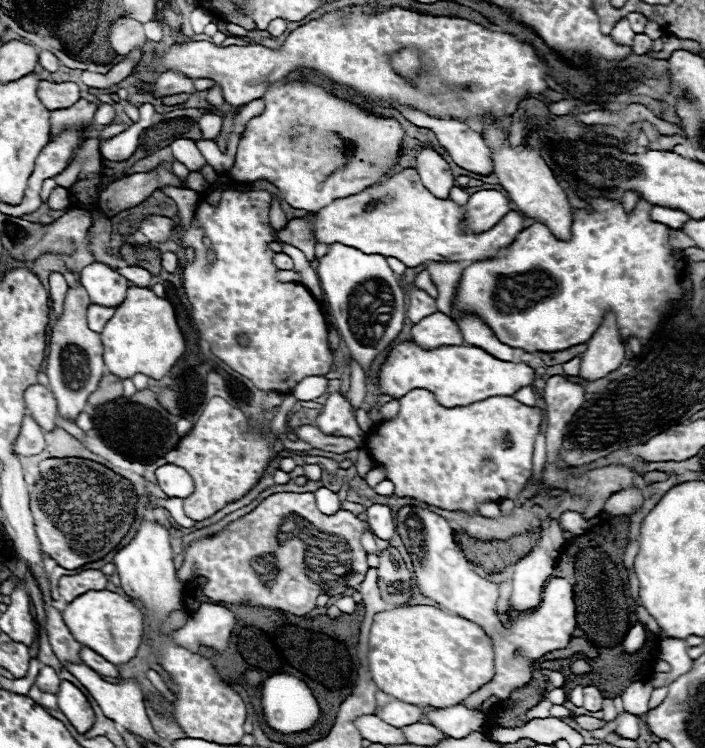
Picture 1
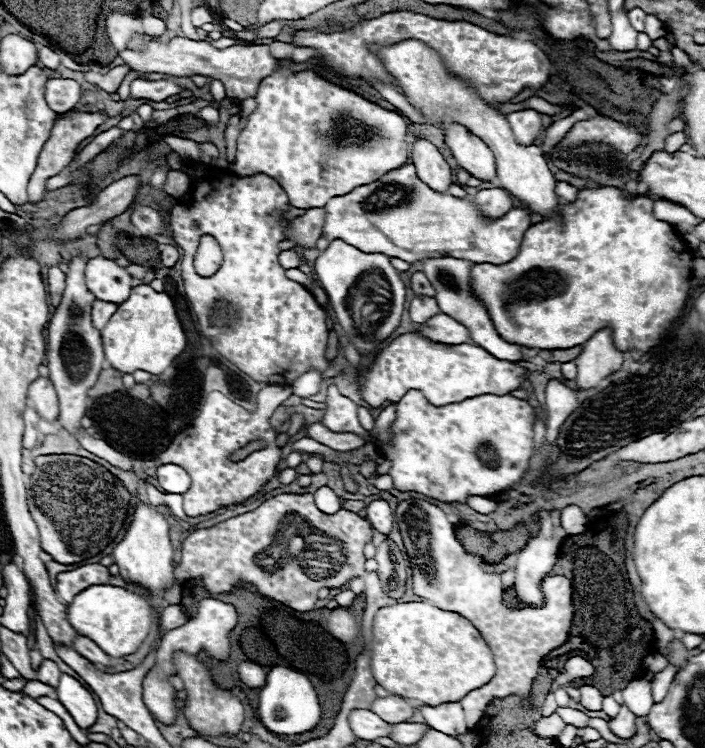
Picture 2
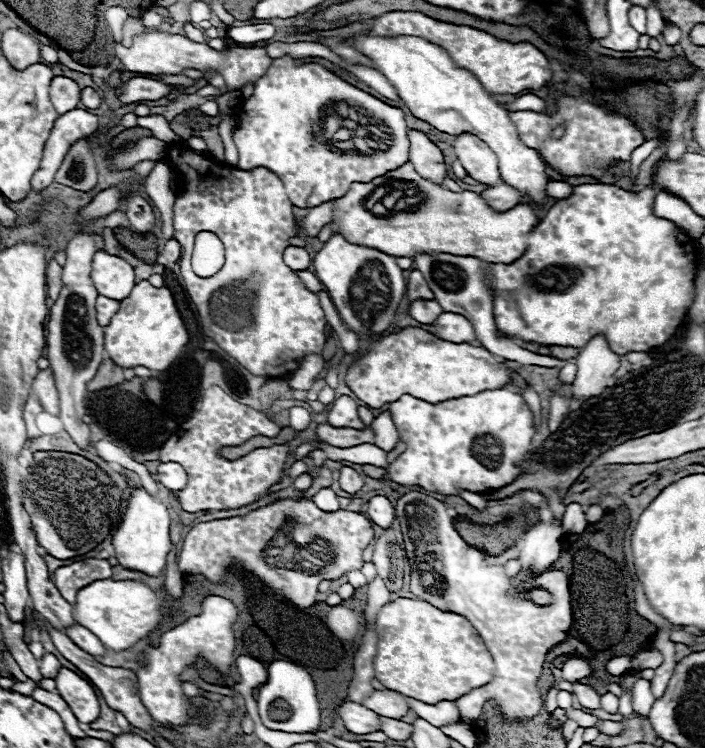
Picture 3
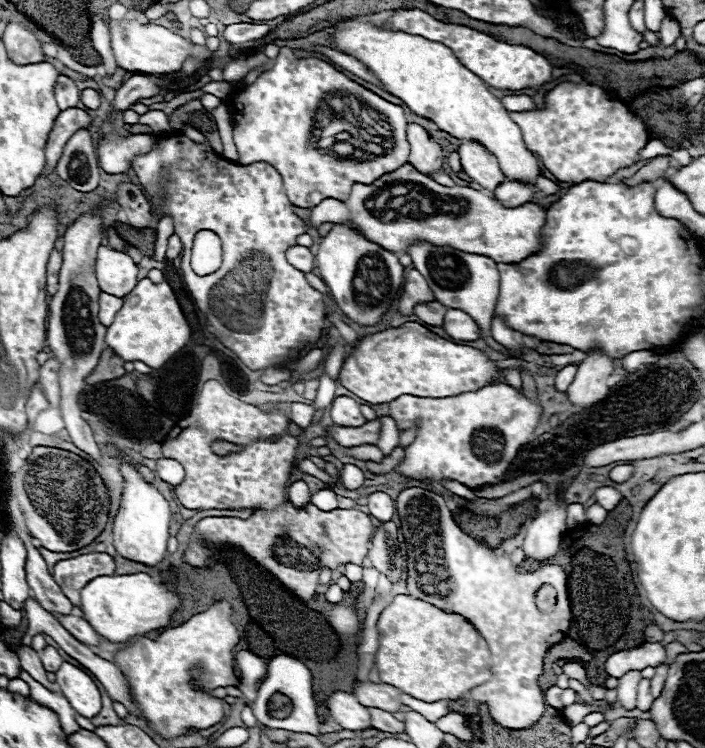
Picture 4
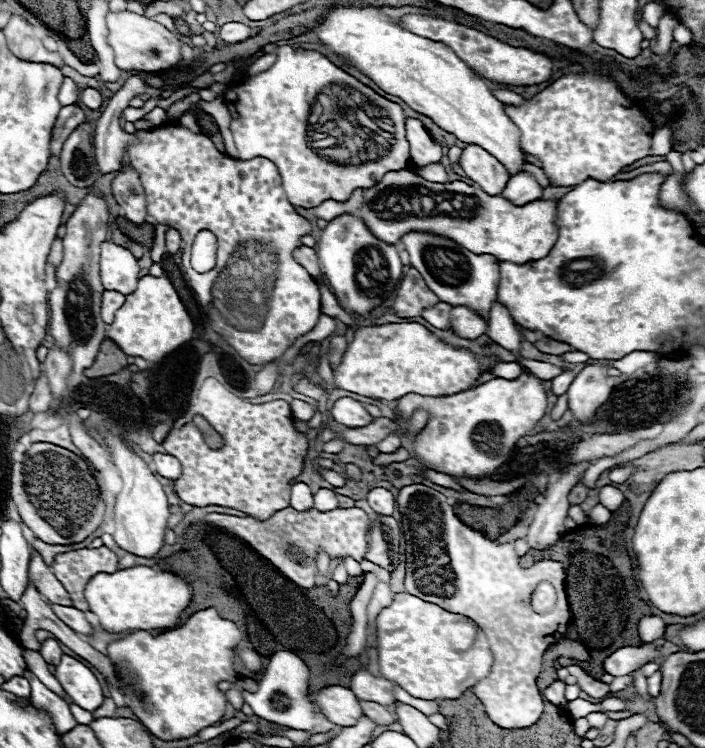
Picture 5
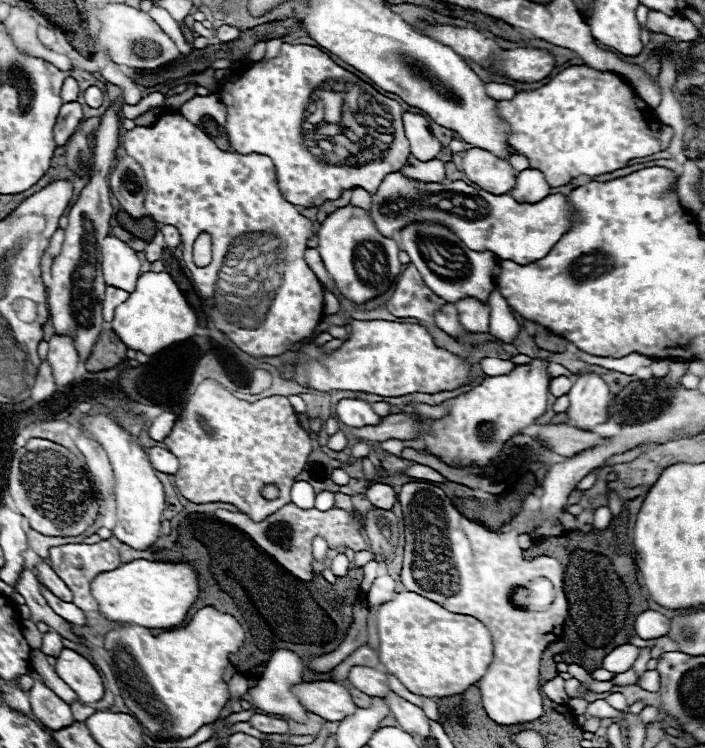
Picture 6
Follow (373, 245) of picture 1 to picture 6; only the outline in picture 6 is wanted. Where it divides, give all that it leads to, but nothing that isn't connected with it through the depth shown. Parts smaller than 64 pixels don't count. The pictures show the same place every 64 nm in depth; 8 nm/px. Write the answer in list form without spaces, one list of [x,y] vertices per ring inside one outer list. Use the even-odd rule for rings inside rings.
[[[392,172],[372,194],[372,216],[376,228],[392,238],[396,230],[410,222],[442,222],[446,224],[470,250],[490,250],[500,260],[512,260],[528,264],[544,258],[552,246],[572,226],[572,204],[568,194],[550,194],[536,204],[516,202],[510,194],[490,194],[486,190],[472,188],[460,180],[450,184],[424,184],[404,178],[400,172]]]

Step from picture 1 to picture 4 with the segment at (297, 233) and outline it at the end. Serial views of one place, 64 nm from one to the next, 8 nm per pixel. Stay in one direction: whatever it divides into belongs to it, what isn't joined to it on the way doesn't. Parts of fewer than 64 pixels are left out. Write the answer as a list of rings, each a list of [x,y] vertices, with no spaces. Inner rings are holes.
[[[326,198],[326,200],[322,200],[322,204],[312,208],[310,224],[318,228],[322,222],[342,222],[348,216],[350,216],[350,210],[346,208],[344,202],[334,200],[334,198]]]

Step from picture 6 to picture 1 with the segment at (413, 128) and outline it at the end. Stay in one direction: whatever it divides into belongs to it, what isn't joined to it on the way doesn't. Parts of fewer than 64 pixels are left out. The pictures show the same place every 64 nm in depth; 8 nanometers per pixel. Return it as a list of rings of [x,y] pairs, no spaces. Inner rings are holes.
[[[430,146],[416,150],[416,170],[422,184],[438,198],[448,198],[450,188],[454,186],[454,176],[448,162]]]

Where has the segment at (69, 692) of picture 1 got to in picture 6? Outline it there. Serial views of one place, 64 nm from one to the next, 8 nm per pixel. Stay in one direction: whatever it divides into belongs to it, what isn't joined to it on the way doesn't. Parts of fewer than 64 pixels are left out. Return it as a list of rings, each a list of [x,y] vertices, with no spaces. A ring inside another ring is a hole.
[[[62,648],[54,668],[58,676],[62,676],[62,680],[78,694],[82,704],[92,704],[104,696],[100,672],[88,658],[84,658],[76,650]]]

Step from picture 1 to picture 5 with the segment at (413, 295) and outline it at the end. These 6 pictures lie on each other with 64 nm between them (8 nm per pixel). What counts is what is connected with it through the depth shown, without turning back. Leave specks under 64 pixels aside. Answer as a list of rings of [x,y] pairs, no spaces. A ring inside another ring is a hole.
[[[440,302],[436,304],[434,308],[428,308],[422,312],[422,318],[428,320],[434,328],[440,328],[440,330],[452,330],[452,324],[450,324],[450,312],[452,312],[452,306],[446,304],[446,302]]]

